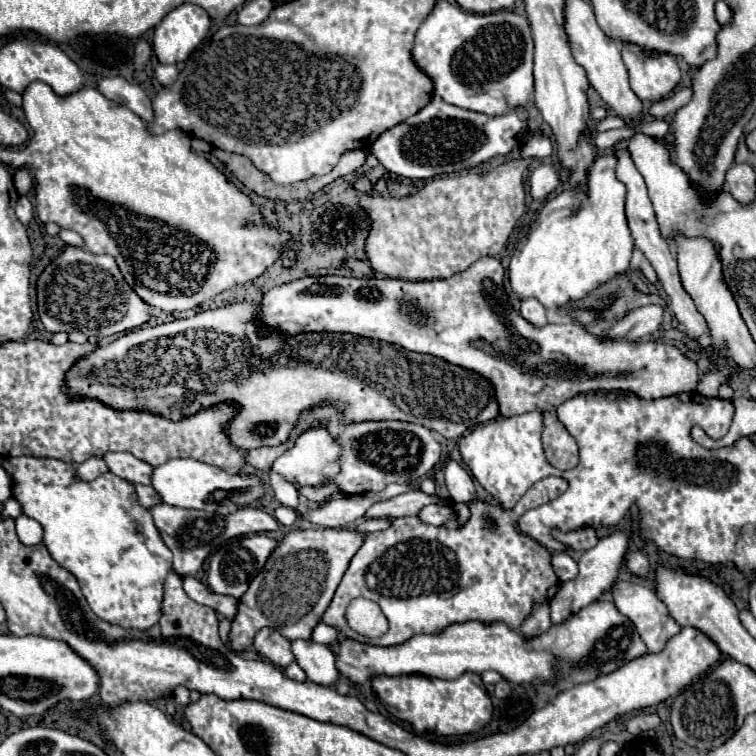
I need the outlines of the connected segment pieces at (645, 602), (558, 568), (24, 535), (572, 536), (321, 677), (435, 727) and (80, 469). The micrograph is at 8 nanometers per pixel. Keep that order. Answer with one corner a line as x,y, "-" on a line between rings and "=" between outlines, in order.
618,581
612,591
616,607
636,625
650,653
662,651
666,641
680,631
680,625
670,617
668,607
652,589
628,581
=
554,553
552,565
560,581
570,581
578,575
578,563
568,553
=
20,515
16,519
16,533
24,545
38,545
42,541
42,527
38,521
=
582,527
582,529
576,529
576,531
568,531
568,533
556,531
554,535
560,543
564,543
566,547
570,547
574,551
588,551
598,543
596,529
592,529
592,527
=
294,641
292,653
296,655
298,665
306,671
308,681
318,685
334,685
338,679
338,667
334,653
320,643
314,641
=
470,671
462,673
458,679
438,679
426,675
376,675
372,679
372,689
390,715
410,723
418,733
430,731
442,737
474,733
492,719
494,711
480,675
=
90,457
88,461
76,465
76,473
78,473
78,477
84,479
84,481
92,481
92,479
104,475
106,471
110,471
110,469
108,469
104,457

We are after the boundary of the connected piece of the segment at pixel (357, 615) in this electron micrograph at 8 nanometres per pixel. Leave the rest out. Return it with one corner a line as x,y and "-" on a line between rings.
356,599
346,609
348,625
364,637
380,637
388,631
388,619
374,601

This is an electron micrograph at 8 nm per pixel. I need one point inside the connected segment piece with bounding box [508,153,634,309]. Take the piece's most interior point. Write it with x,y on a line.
564,257

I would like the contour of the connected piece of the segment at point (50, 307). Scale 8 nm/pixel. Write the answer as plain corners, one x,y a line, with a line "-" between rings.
66,245
44,271
40,273
36,281
36,301
38,301
38,315
48,333
58,331
82,331
88,337
108,337
124,331
132,331
136,327
146,325
152,319
150,305
142,301
136,291
126,283
122,277
116,259
112,255
94,255
82,247

